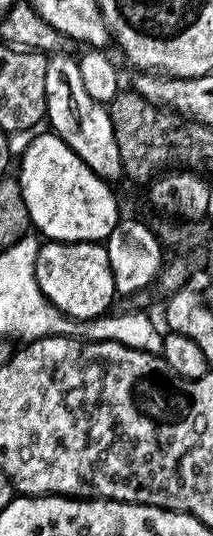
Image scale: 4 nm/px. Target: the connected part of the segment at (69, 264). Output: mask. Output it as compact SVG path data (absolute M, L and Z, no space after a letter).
M44 241L37 256L36 278L41 292L52 304L73 318L106 315L112 309L111 301L117 298L106 245L98 242Z

